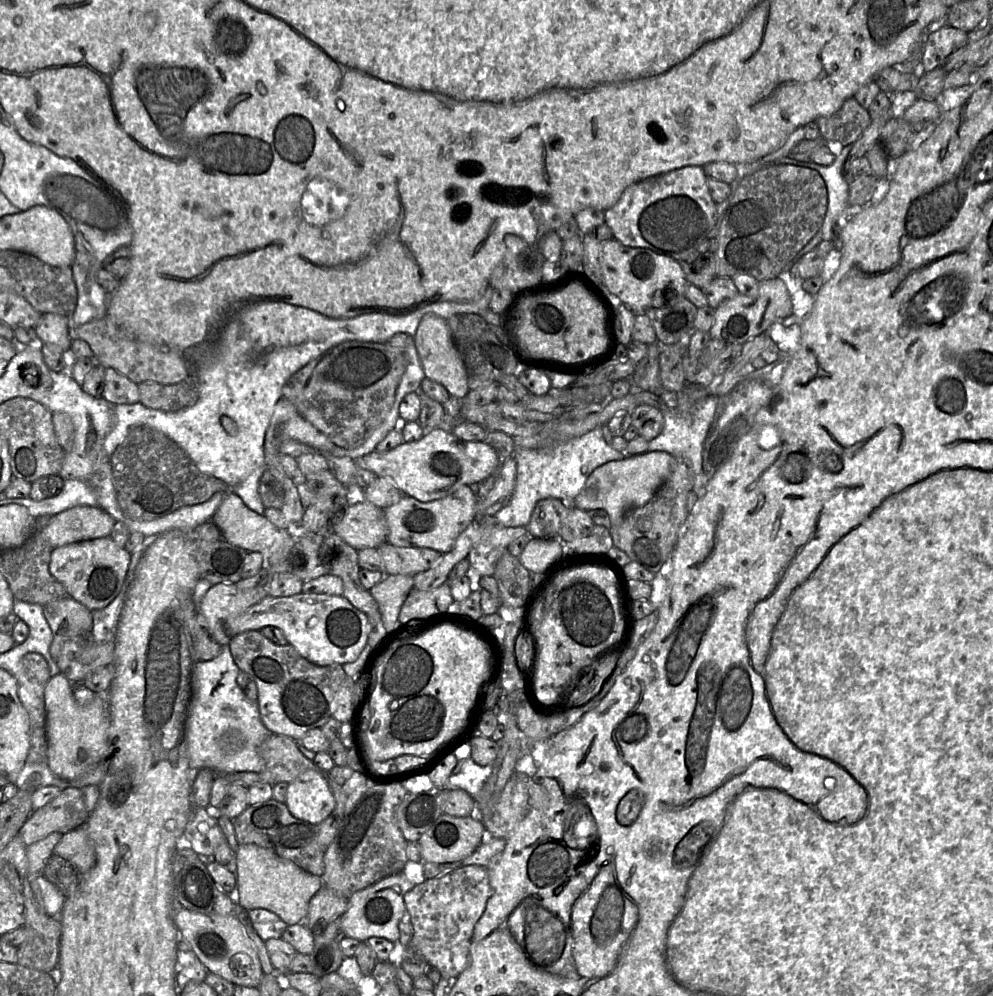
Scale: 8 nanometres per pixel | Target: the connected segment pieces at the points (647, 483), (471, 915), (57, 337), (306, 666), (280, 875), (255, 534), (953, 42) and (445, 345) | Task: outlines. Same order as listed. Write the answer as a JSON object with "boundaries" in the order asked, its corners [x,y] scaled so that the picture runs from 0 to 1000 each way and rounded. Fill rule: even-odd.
{"boundaries":[[[[655,453],[611,464],[593,477],[575,508],[588,513],[608,511],[613,517],[615,528],[623,527],[631,513],[649,508],[659,499],[674,478],[678,461],[670,453]]],[[[477,867],[418,889],[407,899],[409,915],[416,930],[411,951],[439,972],[446,983],[458,984],[472,968],[475,939],[494,899],[490,870]]],[[[54,314],[42,315],[35,328],[37,337],[44,345],[59,347],[62,353],[69,355],[73,340],[69,336],[68,320],[67,317]]],[[[260,633],[237,638],[230,648],[242,674],[250,677],[258,686],[262,721],[274,737],[301,744],[309,734],[323,731],[334,720],[335,700],[349,680],[344,668],[321,669],[313,666],[292,647],[279,648]]],[[[241,847],[237,854],[239,866],[239,891],[236,904],[245,913],[267,913],[278,918],[289,929],[306,927],[310,918],[310,910],[314,901],[324,892],[324,881],[314,879],[290,862],[280,859],[272,852],[257,847]]],[[[229,491],[212,522],[229,544],[249,554],[269,556],[281,540],[281,531],[268,519],[253,512],[234,492]]],[[[951,22],[944,24],[935,32],[931,40],[926,59],[927,75],[948,66],[959,52],[973,45],[974,42],[974,32]]],[[[431,316],[425,320],[416,338],[428,379],[446,387],[454,399],[467,400],[472,393],[470,374],[466,360],[455,342],[450,322]]]]}

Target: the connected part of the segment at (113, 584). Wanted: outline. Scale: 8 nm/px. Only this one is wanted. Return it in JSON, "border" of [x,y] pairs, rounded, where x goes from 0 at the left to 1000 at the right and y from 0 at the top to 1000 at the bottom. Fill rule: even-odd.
{"border":[[[108,538],[54,550],[49,573],[64,588],[69,599],[95,613],[107,609],[125,591],[130,566],[131,555]]]}

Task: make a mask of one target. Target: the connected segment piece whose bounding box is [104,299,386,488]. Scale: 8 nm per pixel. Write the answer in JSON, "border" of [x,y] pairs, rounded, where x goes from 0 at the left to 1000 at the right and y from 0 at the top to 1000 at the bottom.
{"border":[[[256,300],[239,306],[229,317],[216,344],[204,351],[189,353],[197,360],[196,376],[201,386],[198,404],[178,414],[165,414],[136,406],[115,408],[115,426],[105,443],[111,459],[138,427],[157,430],[179,445],[204,475],[224,482],[229,490],[246,483],[257,471],[268,469],[266,442],[278,405],[284,399],[288,383],[315,360],[349,342],[382,343],[387,315],[366,315],[356,319],[336,320],[312,310],[272,300]]]}

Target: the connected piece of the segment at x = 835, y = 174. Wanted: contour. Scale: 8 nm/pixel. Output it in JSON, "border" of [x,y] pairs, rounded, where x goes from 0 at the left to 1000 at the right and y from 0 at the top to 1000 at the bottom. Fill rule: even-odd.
{"border":[[[857,146],[845,149],[845,154],[838,165],[824,166],[820,163],[809,163],[795,158],[784,159],[774,164],[795,165],[823,172],[831,183],[833,190],[833,211],[824,233],[804,253],[803,259],[811,256],[828,241],[839,241],[847,232],[847,224],[851,221],[854,207],[854,183],[851,178],[850,165],[856,154]]]}

